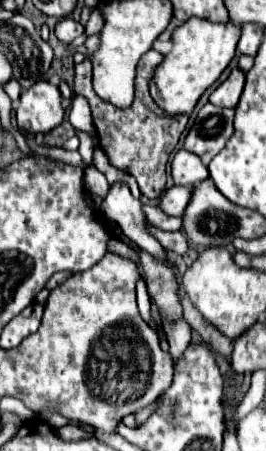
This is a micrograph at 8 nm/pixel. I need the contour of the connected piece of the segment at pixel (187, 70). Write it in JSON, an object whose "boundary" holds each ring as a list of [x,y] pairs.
{"boundary":[[[190,18],[172,32],[172,50],[164,56],[160,68],[154,70],[150,78],[152,100],[166,110],[166,114],[190,114],[198,98],[206,92],[210,84],[218,80],[224,68],[236,54],[236,44],[240,38],[240,26],[232,22],[214,24],[200,18]]]}

